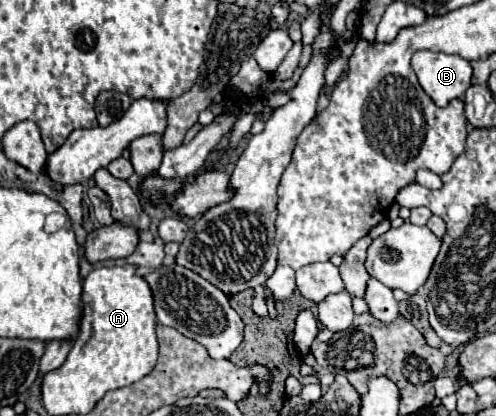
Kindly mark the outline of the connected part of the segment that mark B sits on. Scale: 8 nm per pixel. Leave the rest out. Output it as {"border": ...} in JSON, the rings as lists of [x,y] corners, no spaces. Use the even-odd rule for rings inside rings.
{"border":[[[417,51],[411,59],[413,71],[423,91],[439,105],[445,107],[451,99],[461,97],[471,85],[471,65],[459,55]]]}

